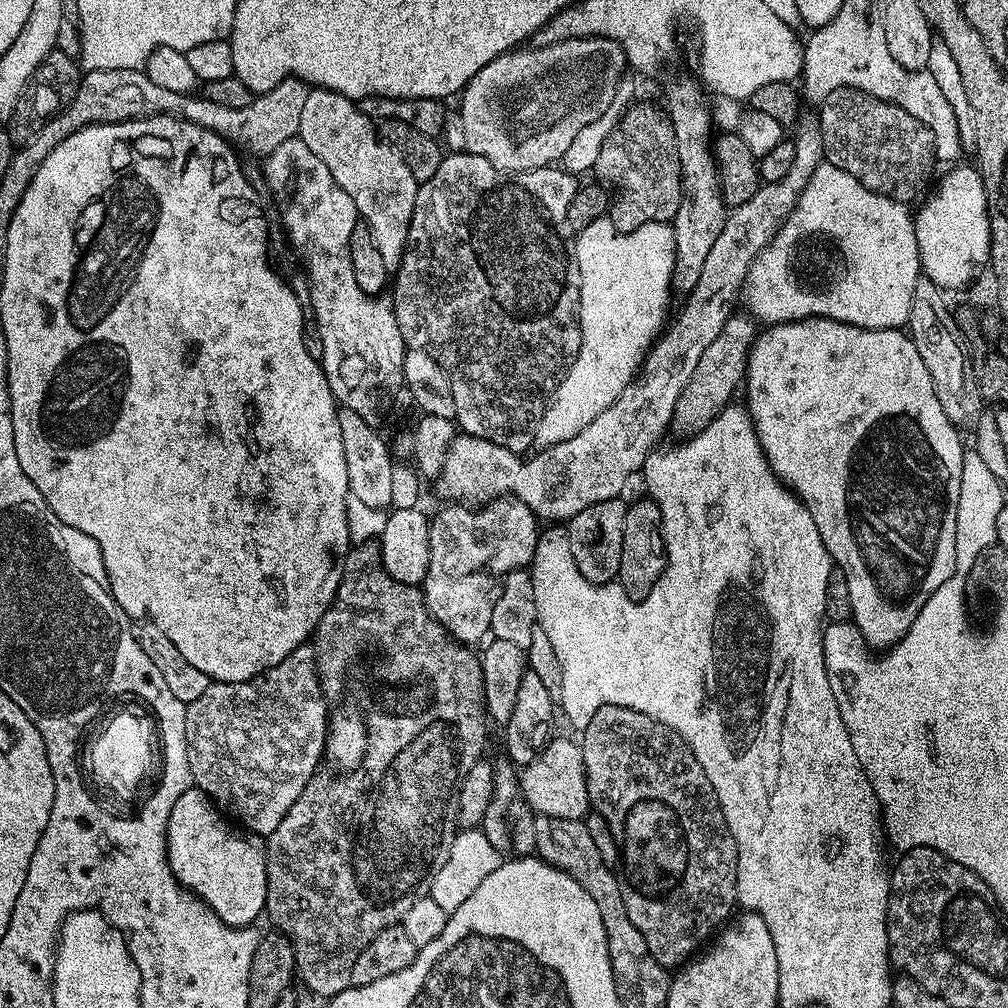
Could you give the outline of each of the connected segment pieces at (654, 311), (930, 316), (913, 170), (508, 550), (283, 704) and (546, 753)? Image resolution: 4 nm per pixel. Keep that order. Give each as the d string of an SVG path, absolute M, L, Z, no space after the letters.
M594 221L590 228L579 229L574 251L580 271L580 349L568 373L552 391L536 427L536 444L541 449L552 448L558 442L566 442L586 430L586 426L590 426L590 422L594 422L594 418L598 418L598 414L602 414L602 410L609 408L618 394L626 390L633 376L640 371L648 349L665 327L668 295L674 292L672 271L676 247L671 223L646 222L632 232L617 232L606 230L604 224Z
M921 278L914 286L914 298L910 298L910 314L906 331L911 336L914 346L921 356L922 362L926 362L926 370L930 370L930 378L934 378L934 394L938 394L938 403L942 405L942 410L946 410L946 418L957 426L975 425L982 415L982 397L976 379L972 373L972 360L968 357L968 345L964 342L964 335L958 330L956 317L953 309L948 309L948 304L944 301L945 293L934 282Z
M852 87L832 90L817 111L825 163L845 169L867 189L893 200L912 201L924 189L934 166L935 141L930 128L896 103Z
M514 495L497 496L479 506L448 502L443 507L436 517L431 517L428 526L430 562L422 585L424 601L428 613L448 631L452 639L459 640L461 644L476 646L476 643L479 645L489 635L490 614L494 614L494 602L498 602L504 577L514 571L527 569L532 563L538 535L538 517L530 510L530 506L526 506L526 502Z
M308 642L299 644L290 655L282 658L282 662L278 662L278 666L267 668L250 680L230 682L229 684L209 683L206 694L202 694L202 698L198 698L193 704L188 705L188 713L186 714L186 746L188 747L188 761L190 762L193 785L212 797L221 809L227 810L229 808L230 811L236 812L237 818L245 824L241 825L249 833L267 838L274 830L278 830L278 822L282 822L282 818L286 818L286 810L290 810L290 806L294 806L294 802L298 802L302 790L306 790L312 777L317 775L319 768L316 767L320 764L320 758L322 762L328 742L330 707L328 708L327 703L329 704L329 701L324 695L324 688L320 684L320 675L316 669L316 649Z
M559 736L549 740L538 758L523 765L519 773L520 788L524 792L524 800L532 807L533 812L541 816L583 821L590 811L590 805L582 750L575 739L572 741Z

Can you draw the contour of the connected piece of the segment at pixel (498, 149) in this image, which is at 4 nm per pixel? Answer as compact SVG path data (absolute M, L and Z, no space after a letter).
M602 36L572 37L569 40L556 41L552 45L520 46L511 52L503 52L501 56L496 56L494 62L482 66L474 78L470 78L464 85L464 91L459 97L460 105L458 111L462 116L463 133L466 134L466 149L476 155L481 155L490 162L491 166L498 166L498 170L507 172L525 172L535 168L546 168L560 162L560 159L572 148L572 143L579 138L580 132L584 132L608 107L612 104L612 99L616 96L616 87L620 84L620 75L626 71L626 61L622 46L614 39Z

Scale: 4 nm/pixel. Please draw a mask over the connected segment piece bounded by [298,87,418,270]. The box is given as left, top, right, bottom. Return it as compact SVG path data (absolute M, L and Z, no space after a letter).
M313 87L309 91L302 109L302 126L298 139L306 142L306 146L310 146L310 150L314 150L314 154L318 154L322 162L326 162L326 170L334 174L334 182L338 182L338 186L342 186L346 194L354 198L359 219L367 224L370 238L374 238L374 246L378 246L378 254L382 254L382 262L386 262L390 270L395 270L400 265L408 241L408 231L416 205L418 181L414 174L410 174L410 166L406 166L406 162L402 162L395 148L382 138L377 125L366 114L362 114L357 101L329 88Z

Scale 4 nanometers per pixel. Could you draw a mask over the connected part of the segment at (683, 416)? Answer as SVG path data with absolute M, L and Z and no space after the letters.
M733 311L726 322L726 326L722 326L722 334L718 334L718 338L714 338L714 342L710 342L710 346L706 346L706 354L702 354L690 382L682 390L682 394L674 406L675 427L680 427L682 431L688 432L687 434L701 432L718 415L721 409L728 406L729 402L735 397L732 395L735 394L736 387L739 384L741 387L742 381L745 379L748 371L748 352L752 349L752 344L756 341L757 335L757 321L747 311Z

